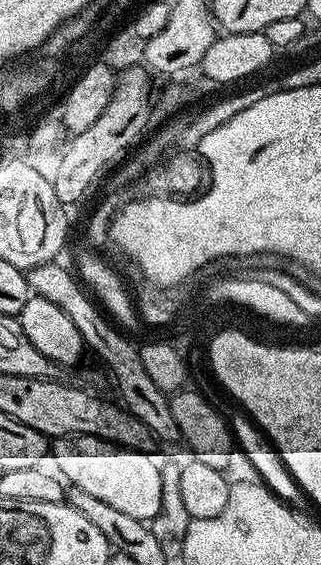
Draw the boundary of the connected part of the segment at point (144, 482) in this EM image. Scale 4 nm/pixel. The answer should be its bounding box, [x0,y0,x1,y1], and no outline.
[53,435,161,523]

